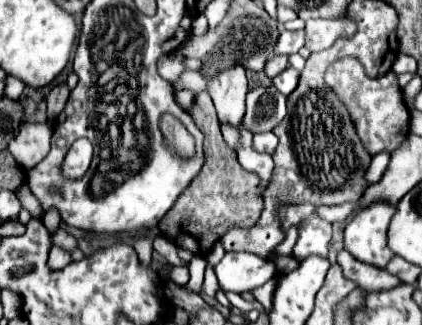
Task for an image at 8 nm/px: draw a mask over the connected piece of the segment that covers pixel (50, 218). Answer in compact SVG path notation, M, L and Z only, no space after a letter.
M49 208L49 210L47 210L47 214L45 214L45 218L43 218L43 224L47 226L47 230L49 230L49 232L53 232L53 230L59 226L59 222L61 222L59 210L57 210L57 208Z

